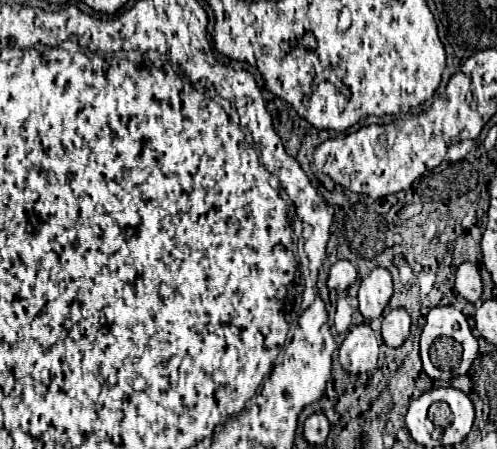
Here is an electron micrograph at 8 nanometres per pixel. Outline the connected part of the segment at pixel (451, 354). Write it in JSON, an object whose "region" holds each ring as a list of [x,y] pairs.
{"region":[[[437,306],[437,308],[429,310],[419,344],[421,344],[423,370],[427,376],[431,376],[435,380],[439,380],[439,378],[451,380],[451,378],[457,378],[459,374],[465,374],[471,368],[471,364],[477,356],[477,348],[479,348],[477,338],[471,334],[465,314],[455,310],[453,306]]]}

